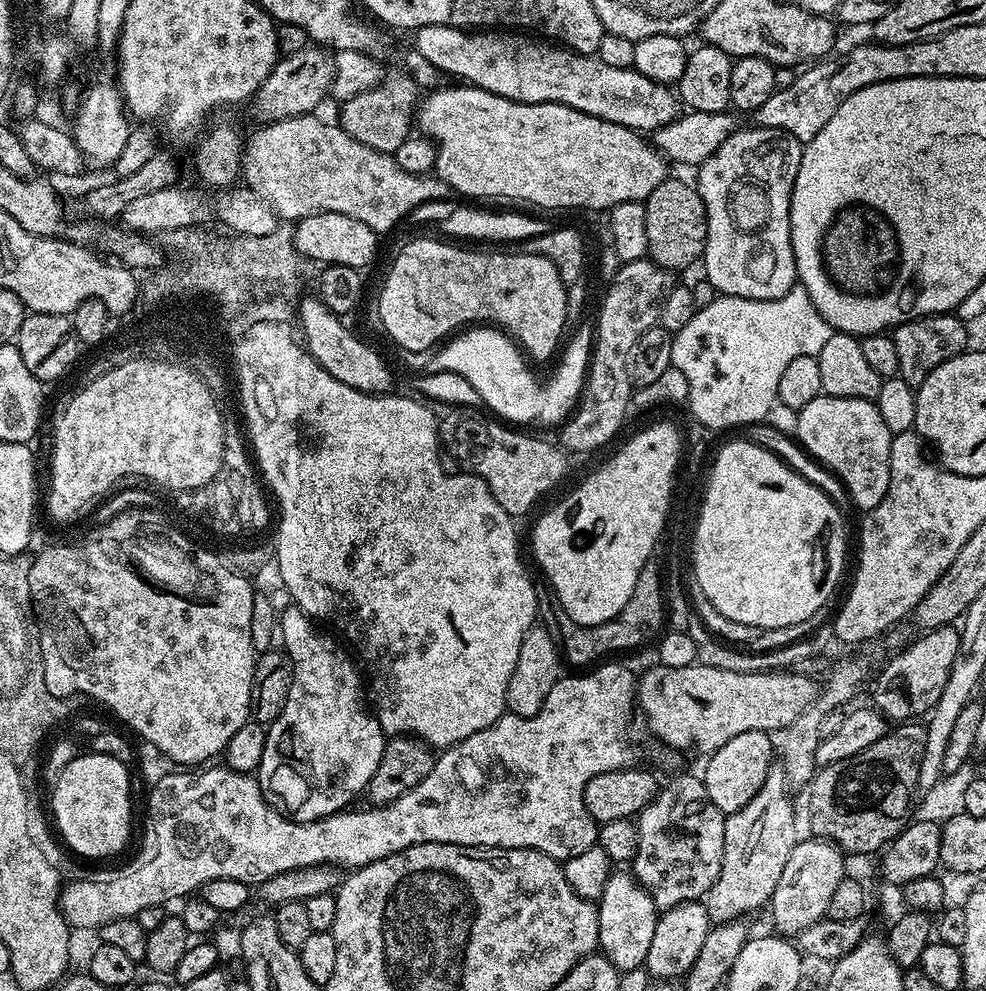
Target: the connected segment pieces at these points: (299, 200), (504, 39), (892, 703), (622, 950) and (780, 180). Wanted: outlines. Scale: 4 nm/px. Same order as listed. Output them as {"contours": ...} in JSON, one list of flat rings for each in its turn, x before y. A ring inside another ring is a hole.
{"contours":[[[319,115,295,116,285,120,275,120,273,124,257,127,252,137,247,137,242,148,242,180,248,183,248,188,232,188,223,193,222,201,218,204,217,218,228,227,231,233,248,236,266,236,278,225,278,218,271,208,277,212,279,219,284,222,295,222,306,218,315,212,333,212,346,214,346,218,358,218,358,222,366,222,370,230,384,234,395,226,399,220,407,221,416,208,424,203,436,200,447,201,450,189,435,174,406,174,402,166,398,166,395,155,370,150,362,146,339,123,327,124,319,120]],[[422,26,421,28,415,29,414,36,416,36,414,51,418,54,422,54,422,58,426,58,426,62,430,62,430,66,437,68,445,77,457,76,457,78,460,79,457,81,463,82,465,85,473,88,481,88,490,94,498,94,502,98,520,100,524,104,565,104,574,110,578,110,582,114,590,114,594,118,602,118,606,122,621,124,641,134,655,133,657,128,666,126,671,120,675,120,678,115,678,100,671,87,658,84,650,78,644,77,642,73,637,72,633,67,615,68,614,66,606,66,606,62,602,62,599,55,584,56,582,53,574,52,570,48,557,46,552,42,541,42,539,39,533,38,528,34,513,34,508,30,465,30,462,28,451,28,450,26]],[[947,626,925,631,909,648,904,648,884,669,872,688,871,703,889,722,908,722,931,713,932,707,946,686,950,666,954,666,954,654,958,654,960,634,955,627]],[[613,871,598,901,598,948,620,973,645,967,657,915,654,898,650,898,650,894,637,882,631,871]],[[737,127,718,146,718,150,699,165,694,179,696,193,702,198,708,215,706,242,702,265,708,280,722,296,737,296,751,300,782,298,795,284,794,246,790,242,790,198,798,166,802,162,804,144,798,138,777,128]]]}

